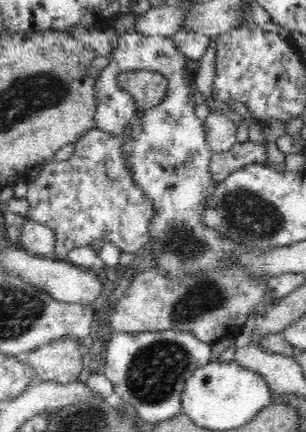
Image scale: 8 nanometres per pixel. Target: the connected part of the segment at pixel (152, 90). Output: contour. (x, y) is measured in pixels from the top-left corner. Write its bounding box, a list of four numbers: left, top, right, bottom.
[118,70,168,111]

